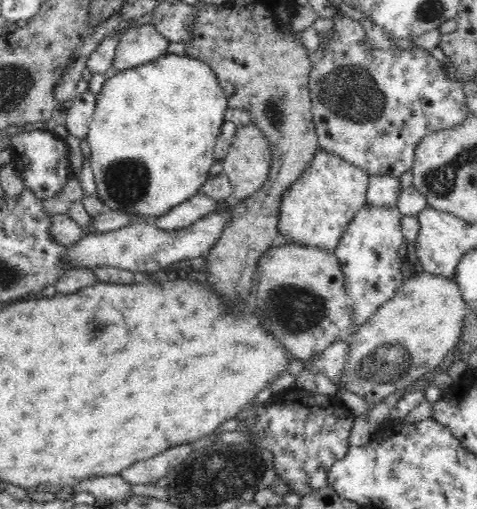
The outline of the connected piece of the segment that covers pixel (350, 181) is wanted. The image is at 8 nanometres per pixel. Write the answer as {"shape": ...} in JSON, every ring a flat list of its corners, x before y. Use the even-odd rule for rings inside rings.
{"shape":[[324,149,316,151,313,161,283,194,278,233,293,244,334,253,349,222,366,205,370,174]]}

